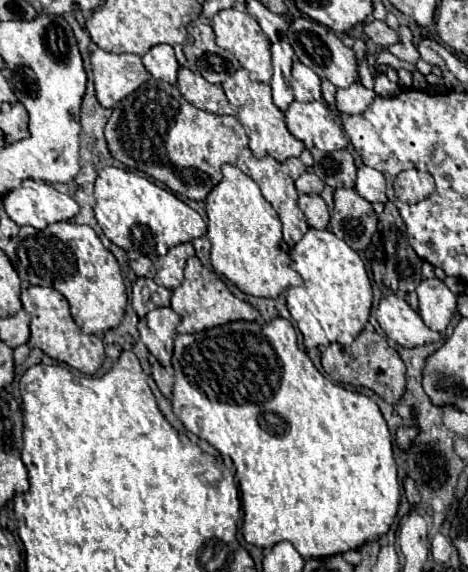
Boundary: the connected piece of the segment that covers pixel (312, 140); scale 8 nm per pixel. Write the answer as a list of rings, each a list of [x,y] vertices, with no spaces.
[[[293,102],[285,118],[289,132],[309,150],[319,148],[323,152],[333,152],[349,146],[339,118],[325,102]]]

